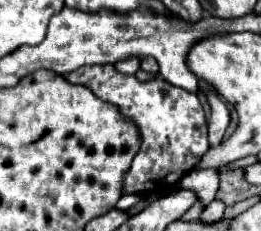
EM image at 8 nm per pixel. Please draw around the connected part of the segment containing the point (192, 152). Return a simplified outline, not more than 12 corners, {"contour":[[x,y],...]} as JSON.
{"contour":[[115,66],[65,78],[141,130],[125,194],[163,196],[209,150],[197,94]]}

